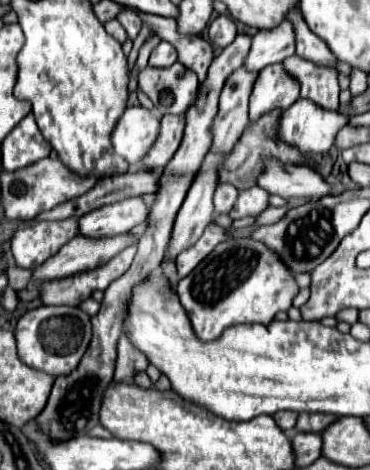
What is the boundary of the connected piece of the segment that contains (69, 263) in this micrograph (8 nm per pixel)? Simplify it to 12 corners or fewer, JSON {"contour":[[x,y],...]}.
{"contour":[[133,233],[115,237],[77,235],[57,255],[33,271],[19,293],[39,297],[37,283],[89,271],[125,247],[137,245]]}

